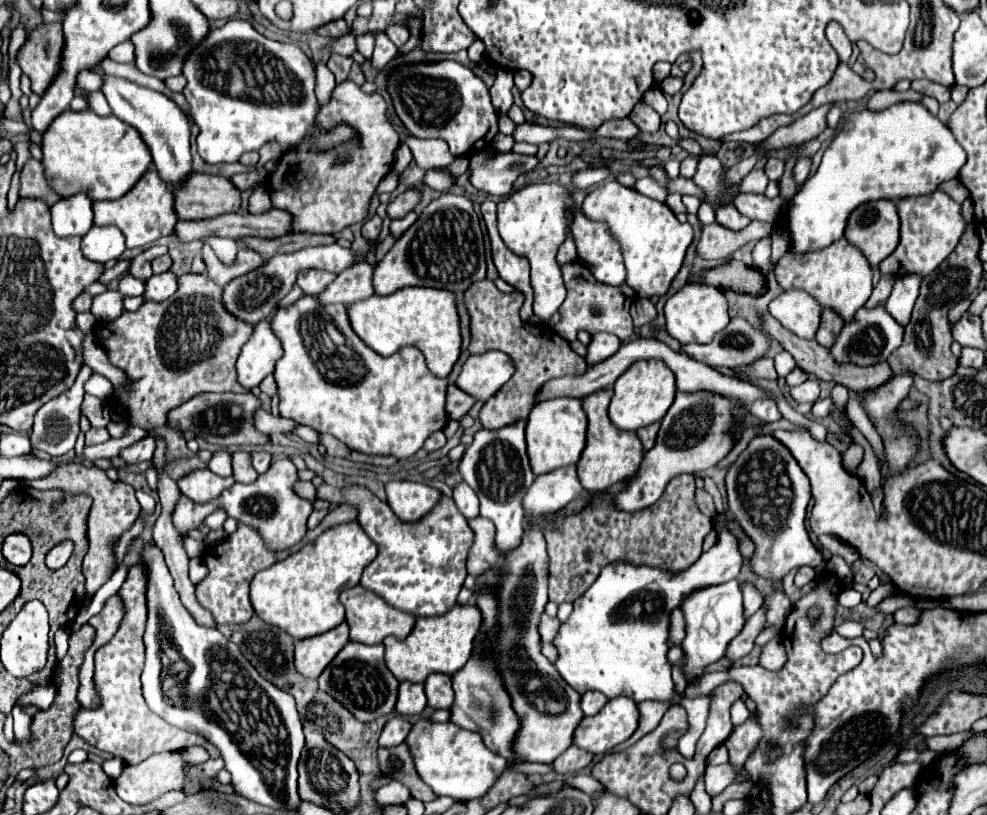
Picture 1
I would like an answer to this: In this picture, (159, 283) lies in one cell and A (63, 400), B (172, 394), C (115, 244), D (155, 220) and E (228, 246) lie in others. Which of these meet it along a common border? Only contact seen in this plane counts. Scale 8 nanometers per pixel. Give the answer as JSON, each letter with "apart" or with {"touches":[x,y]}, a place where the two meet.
{"A":"apart","B":{"touches":[168,297]},"C":"apart","D":"apart","E":"apart"}

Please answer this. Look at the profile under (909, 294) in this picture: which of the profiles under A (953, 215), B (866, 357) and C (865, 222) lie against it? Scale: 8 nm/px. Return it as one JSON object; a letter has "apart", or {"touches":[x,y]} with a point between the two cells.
{"A":{"touches":[910,273]},"B":{"touches":[892,315]},"C":"apart"}

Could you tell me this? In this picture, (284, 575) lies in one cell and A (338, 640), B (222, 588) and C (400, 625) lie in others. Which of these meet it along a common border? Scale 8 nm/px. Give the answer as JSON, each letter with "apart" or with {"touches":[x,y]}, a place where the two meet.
{"A":{"touches":[320,633]},"B":{"touches":[253,578]},"C":{"touches":[340,601]}}

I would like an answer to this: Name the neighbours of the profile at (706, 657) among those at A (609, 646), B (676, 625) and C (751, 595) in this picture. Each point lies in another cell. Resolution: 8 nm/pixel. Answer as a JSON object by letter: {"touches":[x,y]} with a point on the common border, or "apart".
{"A":{"touches":[704,587]},"B":{"touches":[684,625]},"C":{"touches":[743,604]}}

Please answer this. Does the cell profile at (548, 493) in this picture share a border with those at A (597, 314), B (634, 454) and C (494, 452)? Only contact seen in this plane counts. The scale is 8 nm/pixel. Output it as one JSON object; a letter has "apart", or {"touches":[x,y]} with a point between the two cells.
{"A":"apart","B":{"touches":[578,479]},"C":{"touches":[525,494]}}

